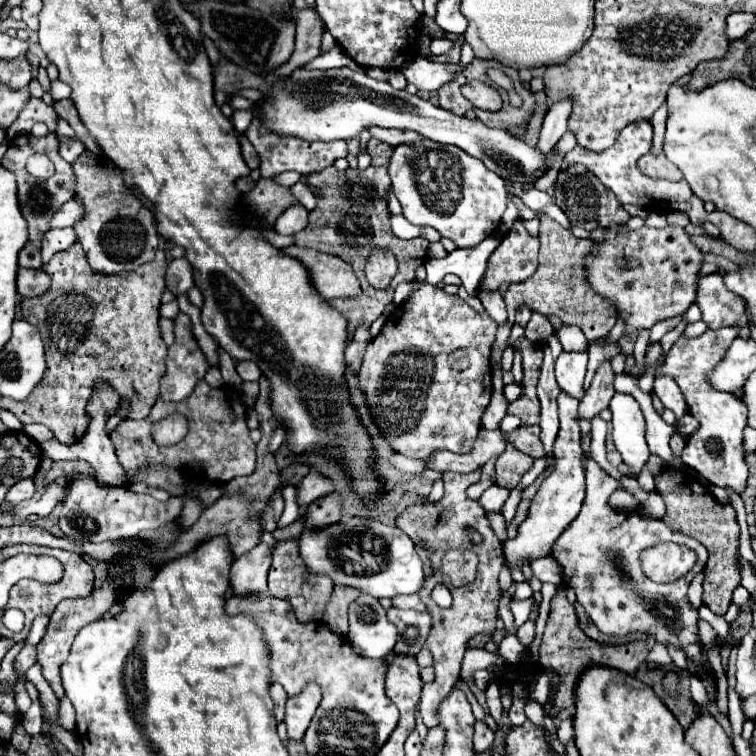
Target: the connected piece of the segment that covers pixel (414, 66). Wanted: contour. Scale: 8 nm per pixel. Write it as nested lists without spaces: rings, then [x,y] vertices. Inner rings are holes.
[[[464,43],[460,63],[456,63],[456,65],[454,63],[438,63],[438,61],[434,63],[426,57],[416,57],[402,67],[402,73],[408,79],[408,83],[418,87],[418,91],[438,91],[444,83],[454,81],[472,59],[474,59],[474,51],[468,43]]]

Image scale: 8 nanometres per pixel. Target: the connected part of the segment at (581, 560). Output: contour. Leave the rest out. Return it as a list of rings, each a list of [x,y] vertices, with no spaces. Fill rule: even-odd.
[[[590,433],[584,435],[582,445],[588,453],[586,469],[586,499],[582,503],[580,515],[568,525],[560,539],[552,547],[552,557],[564,569],[566,587],[574,589],[578,603],[586,609],[596,627],[608,635],[626,635],[630,631],[652,633],[656,641],[664,645],[680,647],[690,659],[700,661],[702,647],[698,641],[698,611],[692,609],[686,591],[690,579],[694,579],[706,567],[708,551],[696,539],[672,531],[662,521],[644,521],[638,513],[620,513],[608,507],[608,497],[616,491],[616,479],[610,477],[592,457],[590,457]],[[662,541],[672,541],[678,545],[692,547],[698,553],[696,567],[676,579],[674,583],[652,583],[640,563],[640,553]]]

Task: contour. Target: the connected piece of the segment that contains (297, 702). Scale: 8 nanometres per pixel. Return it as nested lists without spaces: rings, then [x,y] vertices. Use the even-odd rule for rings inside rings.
[[[310,683],[300,695],[288,697],[286,701],[286,727],[288,727],[288,739],[300,741],[310,725],[310,719],[320,703],[320,689]]]

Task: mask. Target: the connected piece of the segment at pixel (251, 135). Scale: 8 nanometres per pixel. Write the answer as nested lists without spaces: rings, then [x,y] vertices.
[[[256,117],[250,123],[250,127],[246,129],[246,137],[254,145],[258,157],[260,157],[260,173],[262,173],[262,177],[274,177],[276,173],[282,173],[282,171],[298,171],[300,175],[318,173],[318,171],[330,167],[338,157],[346,157],[346,153],[348,153],[346,141],[310,143],[310,141],[296,139],[296,137],[284,137],[284,135],[278,135],[274,131],[266,129],[264,125],[260,125],[260,121]]]

